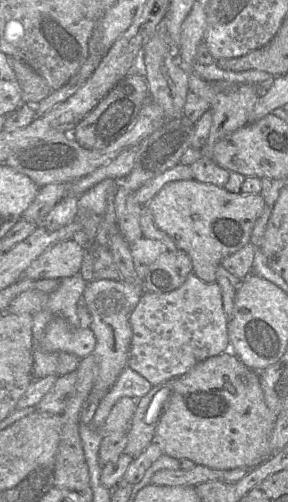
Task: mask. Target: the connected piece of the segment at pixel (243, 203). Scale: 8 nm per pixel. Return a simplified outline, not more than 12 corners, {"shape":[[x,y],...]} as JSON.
{"shape":[[190,179],[144,206],[214,283],[265,200]]}

